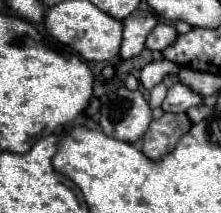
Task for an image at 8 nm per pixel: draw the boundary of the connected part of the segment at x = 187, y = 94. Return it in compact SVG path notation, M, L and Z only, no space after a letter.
M179 81L169 89L161 107L163 111L171 111L171 113L185 113L189 107L195 107L201 103L203 103L203 97Z

